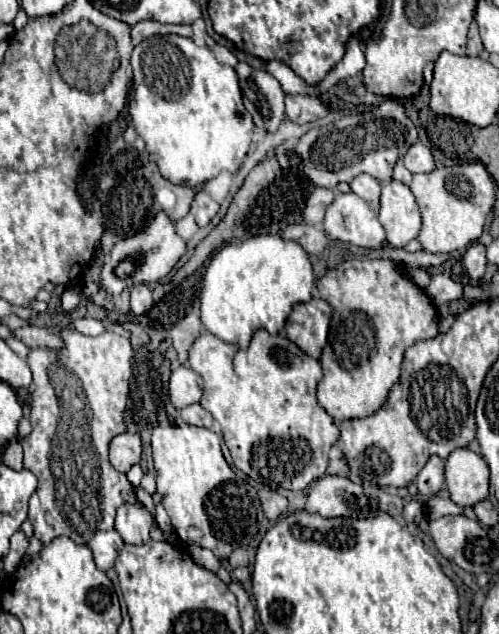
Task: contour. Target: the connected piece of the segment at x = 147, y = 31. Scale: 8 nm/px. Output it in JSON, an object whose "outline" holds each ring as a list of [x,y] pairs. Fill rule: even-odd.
{"outline":[[[142,20],[130,28],[132,36],[132,46],[140,44],[142,38],[156,36],[156,34],[178,34],[178,36],[192,36],[190,26],[176,26],[176,24],[160,24],[154,20]]]}

